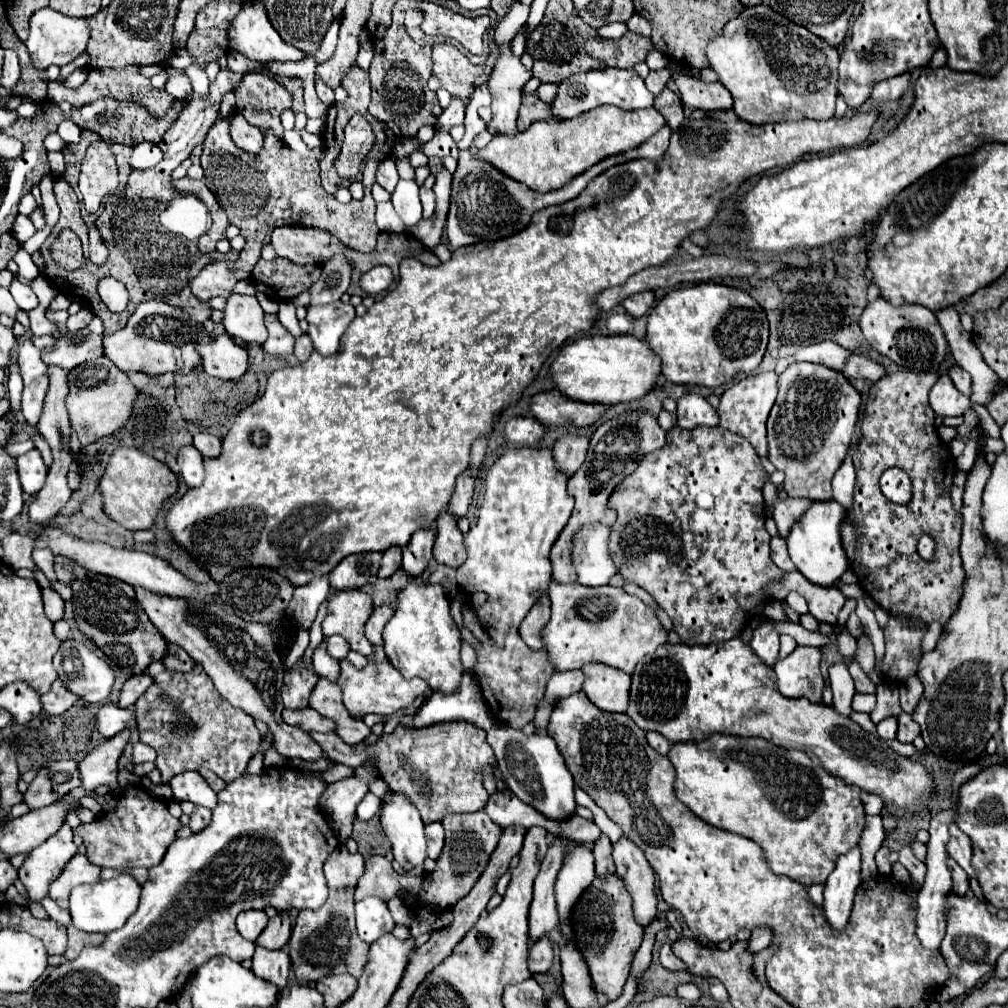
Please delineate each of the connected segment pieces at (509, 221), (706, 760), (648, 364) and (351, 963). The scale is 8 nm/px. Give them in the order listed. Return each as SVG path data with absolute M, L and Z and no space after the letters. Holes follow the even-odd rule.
M665 124L661 130L657 130L657 134L653 134L647 142L643 142L641 146L633 148L633 150L625 150L621 154L613 154L609 158L603 158L601 162L597 162L595 166L591 166L589 170L585 170L583 174L579 174L577 178L569 180L565 186L539 194L529 190L527 186L521 186L519 182L513 182L511 178L503 176L499 170L495 170L493 166L489 166L487 162L479 162L477 158L473 158L473 154L469 150L461 150L459 152L459 166L453 174L453 188L451 188L451 208L449 208L449 216L447 216L447 238L451 244L451 250L457 250L461 246L469 246L469 244L477 244L477 242L489 242L489 240L501 240L505 236L511 236L519 230L523 230L533 212L543 210L547 206L555 206L555 204L563 204L567 200L573 200L575 196L579 196L583 192L583 188L603 170L615 166L615 164L623 164L629 162L633 158L649 158L649 160L657 160L665 154L667 146L669 146L669 136L671 136L671 128L669 124ZM479 204L487 204L487 208L479 208Z
M713 734L703 742L673 744L669 760L675 768L675 796L707 824L757 842L773 874L787 876L807 888L823 884L833 872L837 858L859 842L865 826L865 812L859 798L861 790L821 770L817 764L813 768L811 758L801 750L785 750L773 744L761 748L761 738Z
M631 334L583 336L561 348L549 372L557 390L573 400L619 404L639 400L653 390L661 374L661 358Z
M339 846L325 862L325 878L329 884L329 898L327 902L317 910L301 910L291 938L287 942L293 972L297 982L309 984L317 982L319 978L327 974L351 974L355 978L361 976L369 948L361 938L357 936L355 928L355 914L353 914L353 892L357 886L357 880L361 878L365 870L365 860L361 854L349 854L345 846Z

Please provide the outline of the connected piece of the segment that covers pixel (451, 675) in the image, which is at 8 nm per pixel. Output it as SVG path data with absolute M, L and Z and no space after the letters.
M409 582L405 590L399 592L395 602L395 614L383 630L385 654L389 662L409 680L421 678L431 690L441 694L453 694L461 684L465 668L461 664L461 634L449 612L449 600L441 586L429 582L417 584Z

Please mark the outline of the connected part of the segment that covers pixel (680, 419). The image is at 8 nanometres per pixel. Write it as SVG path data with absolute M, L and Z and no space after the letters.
M685 394L677 400L677 426L693 430L697 426L717 426L717 410L699 394Z

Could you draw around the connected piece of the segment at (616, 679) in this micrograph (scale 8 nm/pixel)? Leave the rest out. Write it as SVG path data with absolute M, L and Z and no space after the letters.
M587 664L581 668L585 674L583 692L587 698L605 712L625 712L629 706L631 676L609 668L605 664Z

